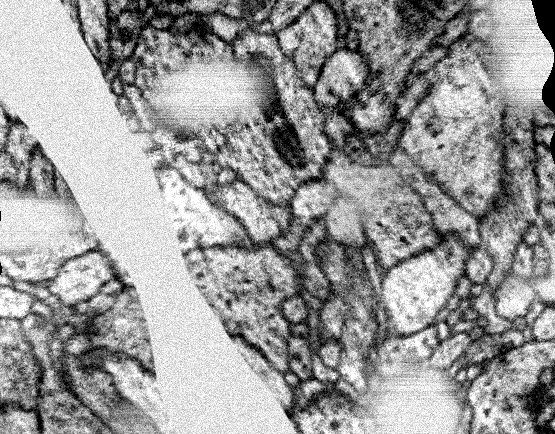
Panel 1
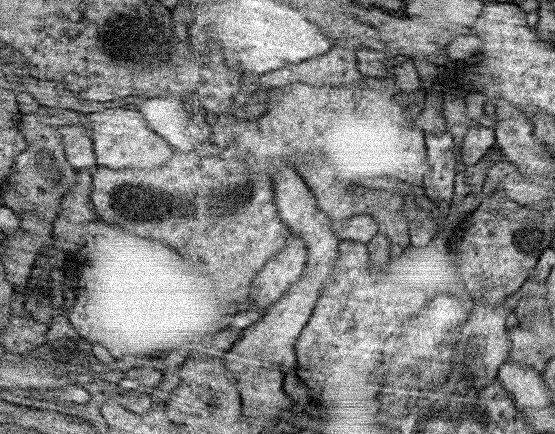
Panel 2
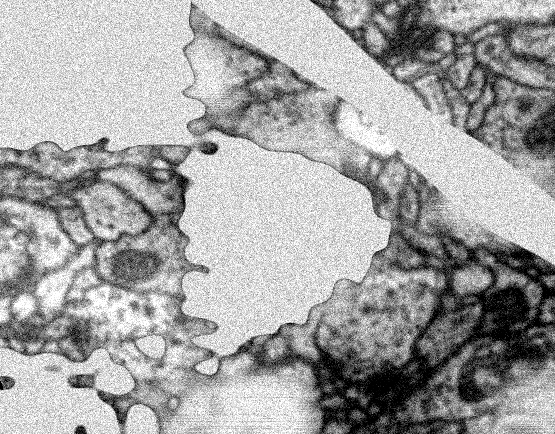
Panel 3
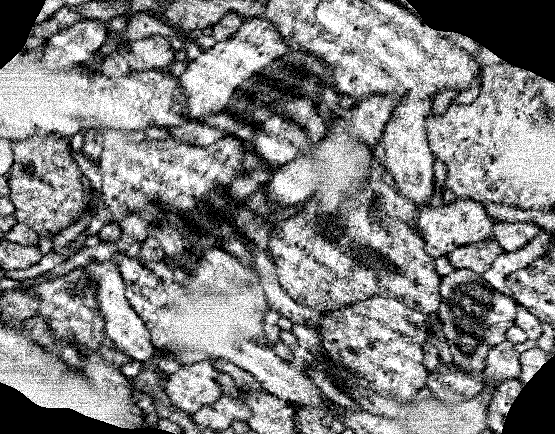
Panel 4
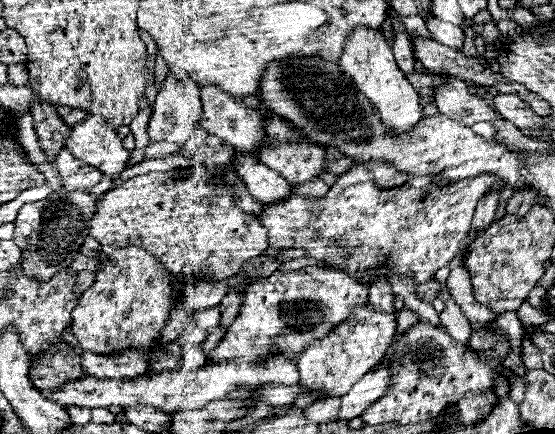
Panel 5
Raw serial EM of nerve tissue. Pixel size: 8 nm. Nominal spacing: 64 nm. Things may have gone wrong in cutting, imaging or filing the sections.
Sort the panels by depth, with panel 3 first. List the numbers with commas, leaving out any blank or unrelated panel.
3, 2, 1, 4, 5

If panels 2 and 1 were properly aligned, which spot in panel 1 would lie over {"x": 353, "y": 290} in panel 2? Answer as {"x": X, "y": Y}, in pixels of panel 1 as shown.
{"x": 265, "y": 287}

